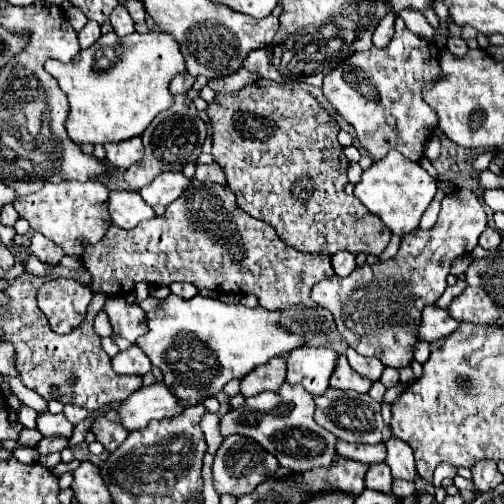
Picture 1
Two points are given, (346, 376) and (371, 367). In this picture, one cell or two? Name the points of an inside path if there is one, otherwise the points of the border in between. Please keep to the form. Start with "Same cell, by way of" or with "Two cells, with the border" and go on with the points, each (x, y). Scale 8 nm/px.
Two cells, with the border (346, 355), (349, 366), (351, 366), (351, 368), (353, 368), (353, 370), (355, 370), (357, 374), (360, 374), (363, 378), (368, 378), (373, 382)

